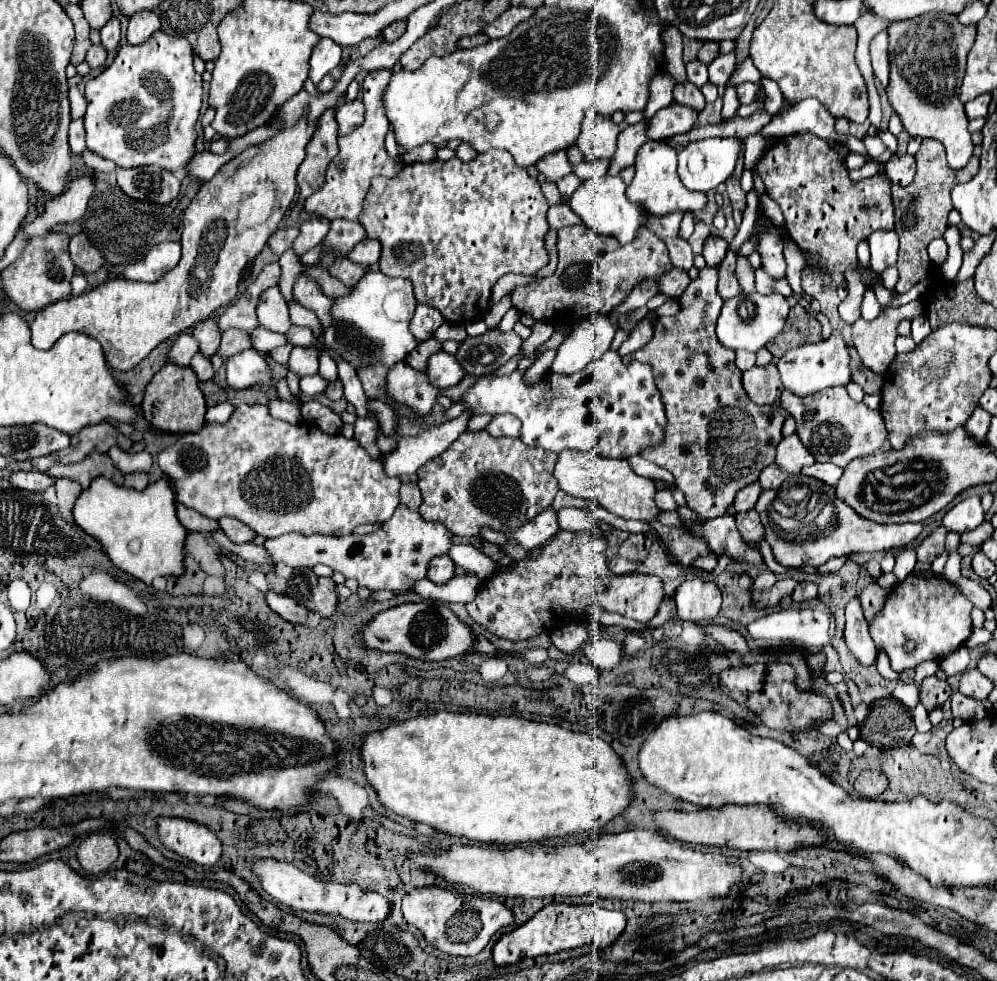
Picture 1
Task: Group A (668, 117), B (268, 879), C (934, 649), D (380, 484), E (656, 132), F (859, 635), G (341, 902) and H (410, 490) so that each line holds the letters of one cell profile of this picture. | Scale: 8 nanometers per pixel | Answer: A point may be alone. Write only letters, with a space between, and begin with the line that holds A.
A E
B G
C
D
F
H

